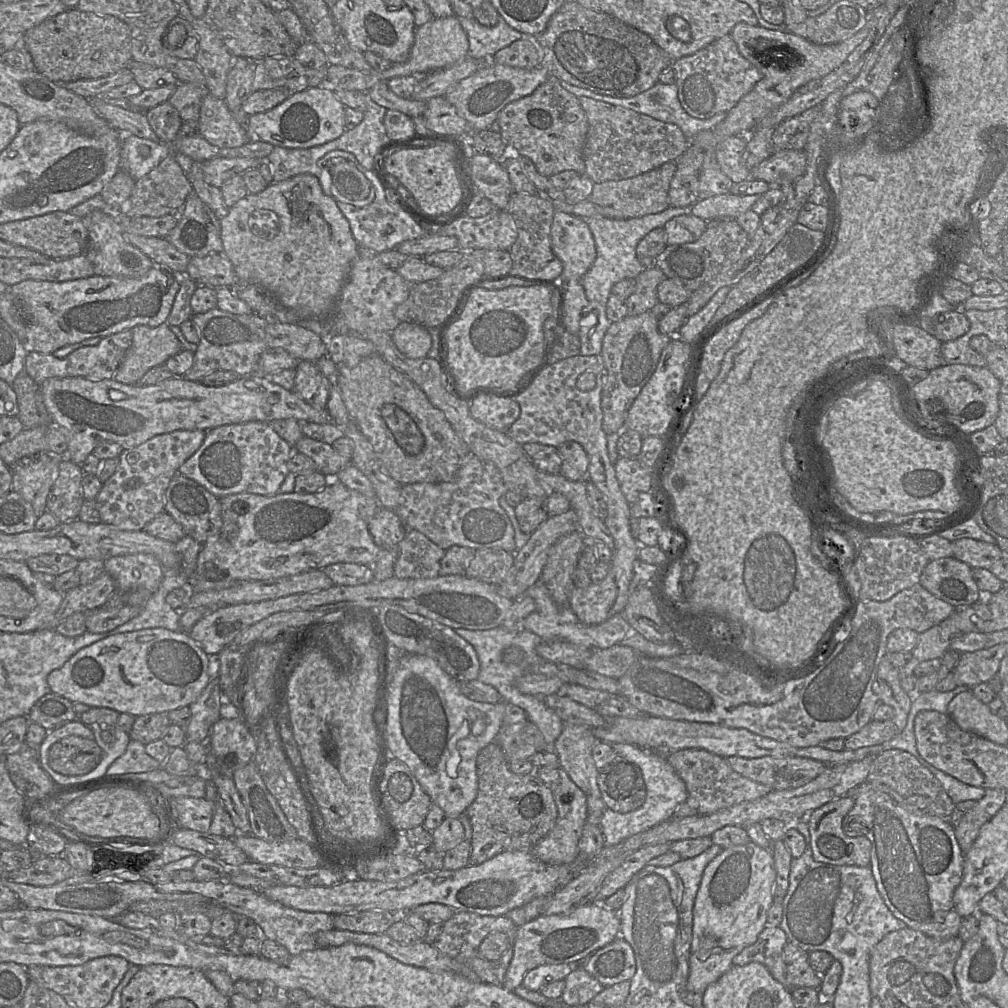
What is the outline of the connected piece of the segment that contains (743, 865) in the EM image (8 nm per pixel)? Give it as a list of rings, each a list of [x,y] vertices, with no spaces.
[[[753,842],[722,851],[704,869],[693,908],[693,932],[690,972],[687,988],[704,993],[732,965],[734,957],[755,943],[767,925],[768,910],[774,902],[776,880],[774,858],[770,849]]]

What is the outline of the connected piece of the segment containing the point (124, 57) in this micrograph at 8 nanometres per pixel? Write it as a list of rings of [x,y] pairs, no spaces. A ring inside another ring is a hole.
[[[70,8],[28,30],[23,45],[30,52],[35,71],[57,84],[97,79],[128,68],[131,30],[119,18]]]

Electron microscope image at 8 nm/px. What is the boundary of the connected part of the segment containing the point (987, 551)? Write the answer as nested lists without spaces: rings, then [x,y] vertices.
[[[961,538],[952,542],[953,557],[968,564],[971,568],[986,568],[1003,558],[997,544],[973,538]]]

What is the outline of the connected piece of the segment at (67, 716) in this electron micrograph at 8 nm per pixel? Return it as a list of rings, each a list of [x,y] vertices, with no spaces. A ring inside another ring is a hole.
[[[53,692],[41,697],[30,709],[28,719],[42,726],[46,731],[52,731],[61,723],[76,720],[72,702]]]

